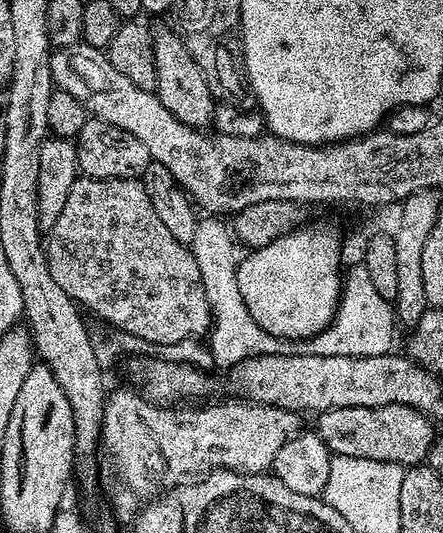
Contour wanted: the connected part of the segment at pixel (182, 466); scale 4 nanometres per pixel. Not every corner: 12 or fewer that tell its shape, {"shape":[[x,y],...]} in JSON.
{"shape":[[147,401],[171,470],[266,472],[300,430],[284,407]]}

